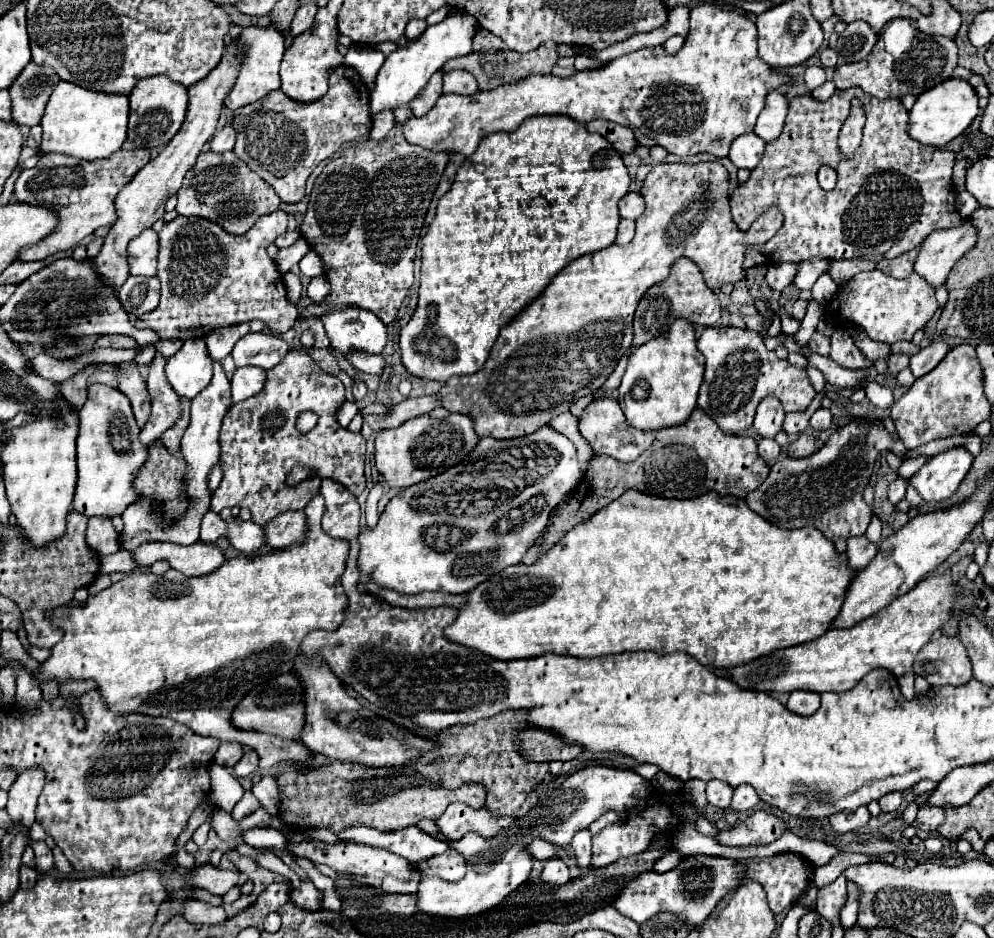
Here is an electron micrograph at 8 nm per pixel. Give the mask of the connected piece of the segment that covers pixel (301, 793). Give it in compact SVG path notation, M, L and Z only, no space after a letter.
M333 762L311 770L297 770L295 782L281 786L279 816L295 828L327 828L341 832L351 826L371 826L377 830L401 830L417 824L423 818L437 820L453 802L465 802L473 808L485 804L483 784L463 782L459 788L433 786L429 778L413 766L403 768L373 768L357 762Z

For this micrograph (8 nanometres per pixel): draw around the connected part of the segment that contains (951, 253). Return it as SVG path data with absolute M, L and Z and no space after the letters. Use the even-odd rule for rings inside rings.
M965 218L957 228L935 230L921 244L913 272L925 278L931 286L941 286L947 280L949 270L953 268L957 258L965 256L975 246L975 242L977 230L973 230L969 218Z

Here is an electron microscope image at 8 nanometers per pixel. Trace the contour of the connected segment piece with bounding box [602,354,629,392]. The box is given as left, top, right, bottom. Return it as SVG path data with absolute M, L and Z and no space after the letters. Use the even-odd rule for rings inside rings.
M629 354L622 356L621 360L617 363L615 370L612 372L611 376L603 384L602 388L606 392L615 390L619 387L621 383L622 376L624 374L625 368L627 367Z

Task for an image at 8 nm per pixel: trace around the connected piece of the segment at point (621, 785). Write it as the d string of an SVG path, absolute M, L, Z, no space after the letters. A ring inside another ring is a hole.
M587 766L571 774L559 788L553 788L543 798L539 798L537 804L525 816L515 820L513 828L501 830L493 838L483 838L477 832L469 832L461 840L449 842L453 850L463 854L467 862L467 876L459 882L447 882L439 876L423 874L417 892L417 906L425 914L443 918L469 918L479 912L485 912L497 906L505 896L509 896L529 878L533 868L533 854L529 852L529 844L533 838L541 838L555 846L567 846L575 832L589 828L589 824L601 814L609 810L627 812L637 802L645 800L649 794L651 782L641 778L633 770Z

